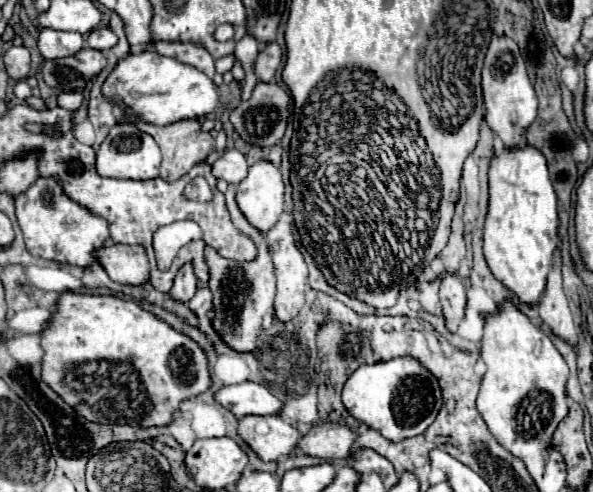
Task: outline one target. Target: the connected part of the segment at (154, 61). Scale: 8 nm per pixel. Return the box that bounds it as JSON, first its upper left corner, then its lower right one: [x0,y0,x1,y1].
[102,50,218,126]

